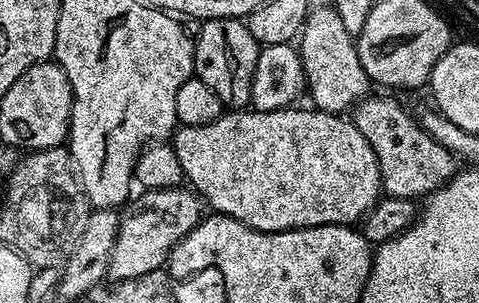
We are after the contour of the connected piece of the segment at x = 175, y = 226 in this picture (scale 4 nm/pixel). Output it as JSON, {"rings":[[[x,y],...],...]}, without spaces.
{"rings":[[[189,187],[151,188],[141,194],[143,196],[135,195],[129,201],[125,209],[127,212],[123,211],[120,216],[118,237],[110,255],[108,269],[109,279],[114,282],[159,271],[169,261],[170,252],[204,216],[203,201]]]}

